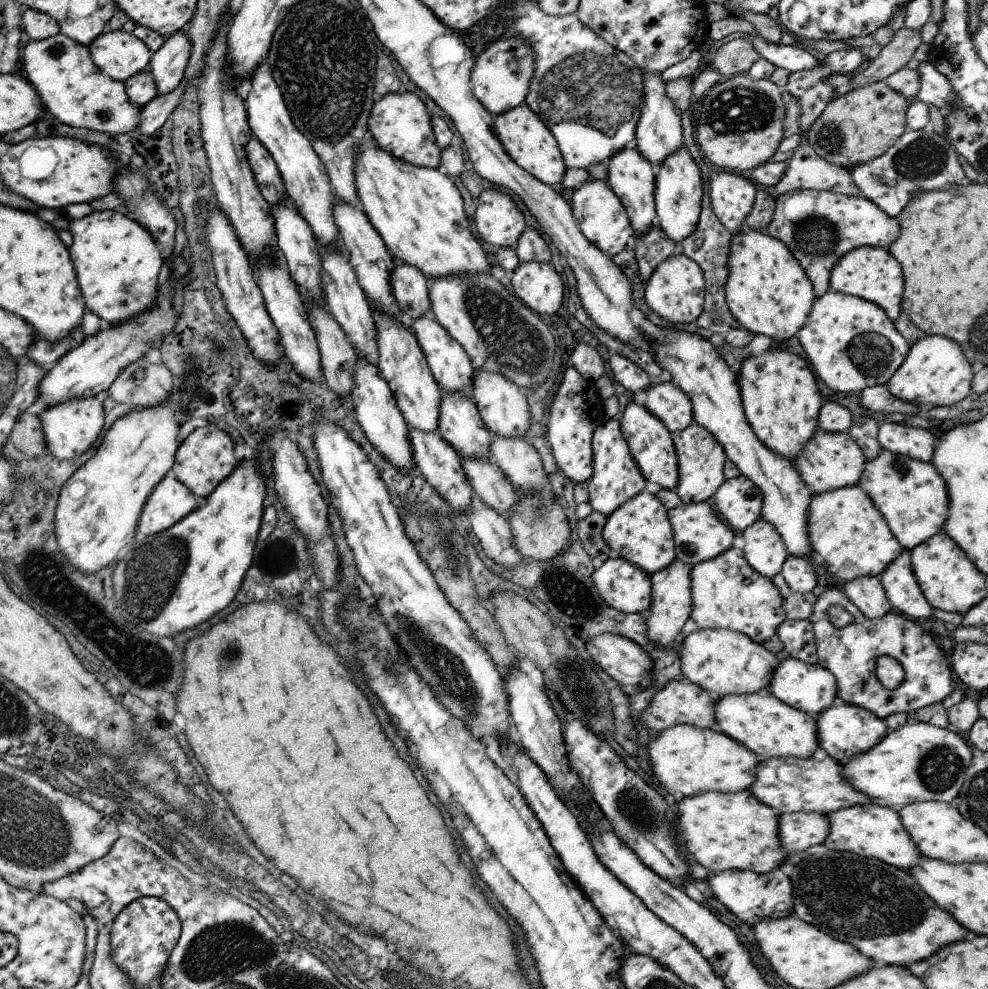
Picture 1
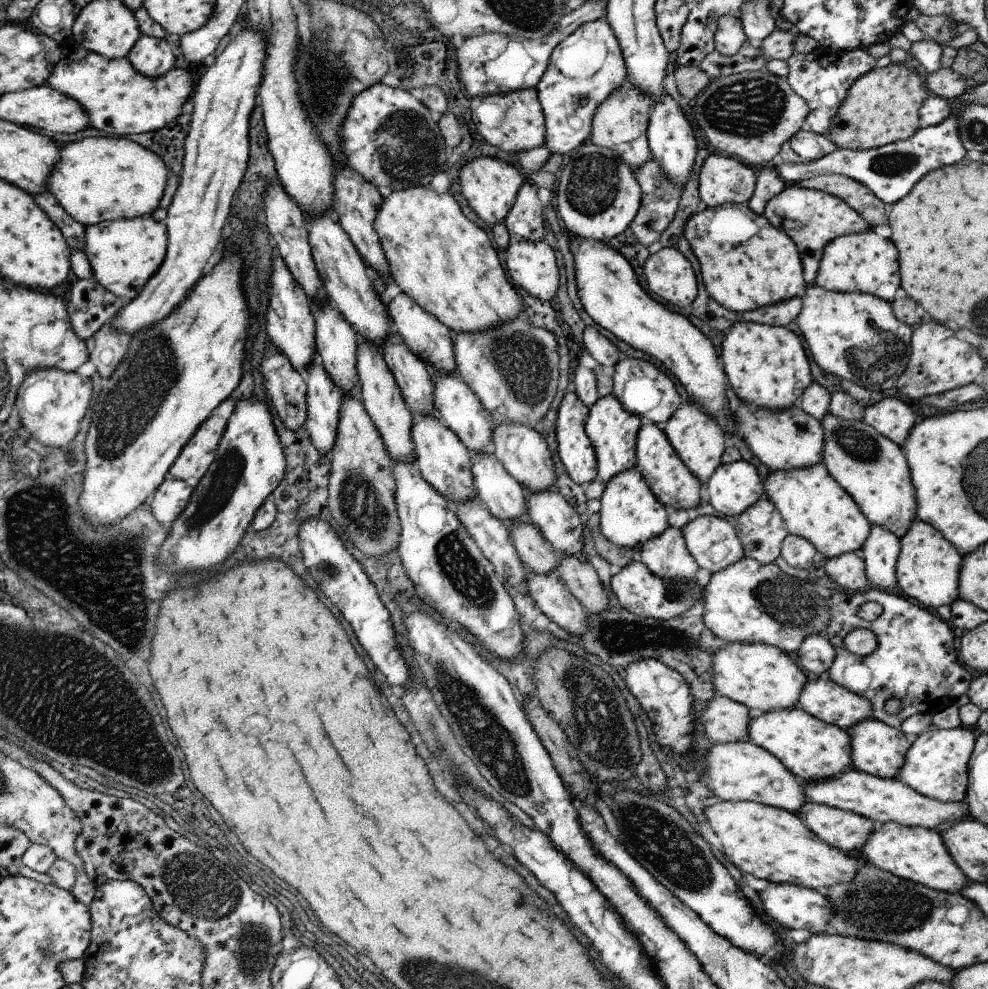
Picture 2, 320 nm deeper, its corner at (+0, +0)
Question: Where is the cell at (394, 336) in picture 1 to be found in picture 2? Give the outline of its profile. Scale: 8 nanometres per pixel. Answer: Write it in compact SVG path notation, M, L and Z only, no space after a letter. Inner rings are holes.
M413 415L411 432L415 446L416 468L422 478L426 480L438 494L441 494L449 503L465 503L476 498L477 492L472 476L472 454L461 443L461 440L444 426L439 415Z

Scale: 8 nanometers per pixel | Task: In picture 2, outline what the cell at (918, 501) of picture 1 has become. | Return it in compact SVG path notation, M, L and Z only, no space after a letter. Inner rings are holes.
M826 413L820 421L824 433L822 464L828 469L829 475L854 499L862 514L871 525L883 526L898 538L903 537L912 521L916 519L917 491L912 484L908 461L902 449L893 440L881 435L874 427L862 421L840 418Z

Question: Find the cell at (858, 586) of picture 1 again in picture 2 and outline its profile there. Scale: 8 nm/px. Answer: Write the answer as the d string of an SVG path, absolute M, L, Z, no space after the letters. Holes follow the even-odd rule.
M847 552L829 558L825 570L846 592L864 590L864 586L870 585L865 573L865 562L859 552Z

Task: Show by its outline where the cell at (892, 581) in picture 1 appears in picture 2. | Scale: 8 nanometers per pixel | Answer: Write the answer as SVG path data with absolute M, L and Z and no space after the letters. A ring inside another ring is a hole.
M871 525L860 556L865 562L869 584L885 591L897 591L896 565L900 554L900 539L883 526Z

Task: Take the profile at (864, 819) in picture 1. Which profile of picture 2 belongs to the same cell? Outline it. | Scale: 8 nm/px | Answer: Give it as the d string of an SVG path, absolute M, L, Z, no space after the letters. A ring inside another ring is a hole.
M895 822L879 824L861 850L863 858L874 867L937 891L960 893L970 882L937 830L902 826Z

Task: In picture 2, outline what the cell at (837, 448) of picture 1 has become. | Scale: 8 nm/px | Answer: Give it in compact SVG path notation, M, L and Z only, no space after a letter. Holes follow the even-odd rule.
M731 395L731 413L735 419L737 435L742 438L756 458L766 464L770 471L809 467L822 463L824 433L820 421L804 412L797 404L784 410L755 407L752 403Z

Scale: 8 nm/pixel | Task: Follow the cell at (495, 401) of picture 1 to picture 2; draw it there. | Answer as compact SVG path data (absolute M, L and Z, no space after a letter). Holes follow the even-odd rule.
M520 423L496 424L492 440L495 457L526 492L539 493L554 488L557 481L555 466L547 442L540 433Z

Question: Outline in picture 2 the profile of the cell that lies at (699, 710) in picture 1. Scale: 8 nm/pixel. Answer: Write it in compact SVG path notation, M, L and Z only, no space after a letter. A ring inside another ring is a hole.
M716 695L703 710L701 721L711 742L737 743L749 740L752 715L744 704Z

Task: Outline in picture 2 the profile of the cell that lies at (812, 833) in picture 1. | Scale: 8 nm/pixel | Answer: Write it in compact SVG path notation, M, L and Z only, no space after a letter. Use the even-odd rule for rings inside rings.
M804 803L796 814L820 840L847 853L861 851L878 826L872 819L827 804Z

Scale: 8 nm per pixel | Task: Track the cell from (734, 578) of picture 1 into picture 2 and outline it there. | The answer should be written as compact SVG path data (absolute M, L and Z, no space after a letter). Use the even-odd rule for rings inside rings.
M745 557L713 573L709 584L703 588L703 621L712 632L727 643L766 643L777 646L789 655L799 651L808 636L824 634L831 619L830 602L818 593L818 584L782 572L774 563L763 565L756 559Z

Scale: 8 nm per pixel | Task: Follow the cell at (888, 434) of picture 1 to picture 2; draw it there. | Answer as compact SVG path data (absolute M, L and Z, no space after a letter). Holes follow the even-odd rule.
M887 393L876 404L863 408L863 421L901 447L916 424L916 414L909 404Z

